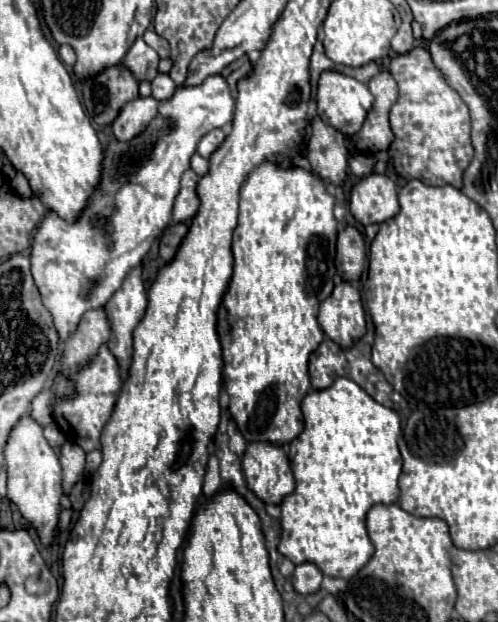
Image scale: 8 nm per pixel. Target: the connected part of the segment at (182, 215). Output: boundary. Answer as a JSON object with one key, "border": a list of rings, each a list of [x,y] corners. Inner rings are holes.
{"border":[[[186,170],[180,182],[180,192],[174,202],[174,212],[172,220],[174,222],[188,222],[198,210],[198,196],[196,196],[196,182],[198,176],[192,170]]]}

